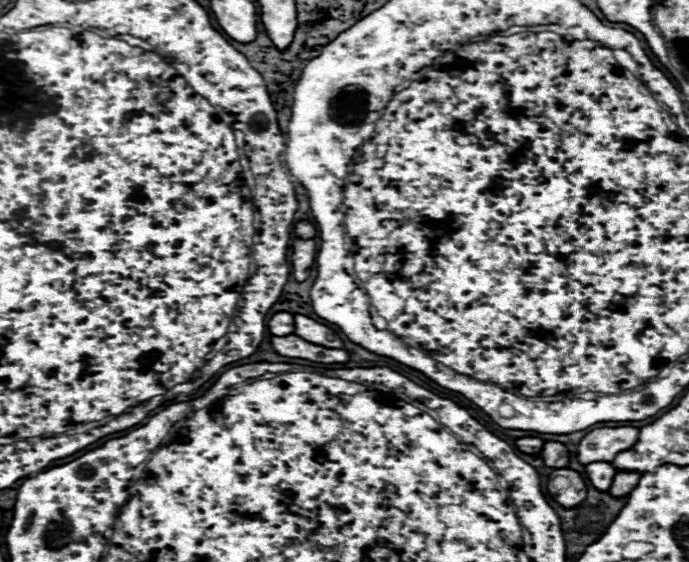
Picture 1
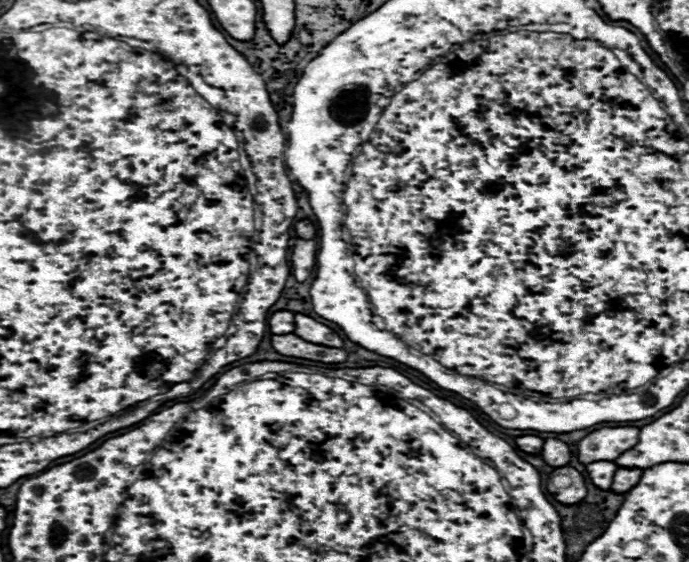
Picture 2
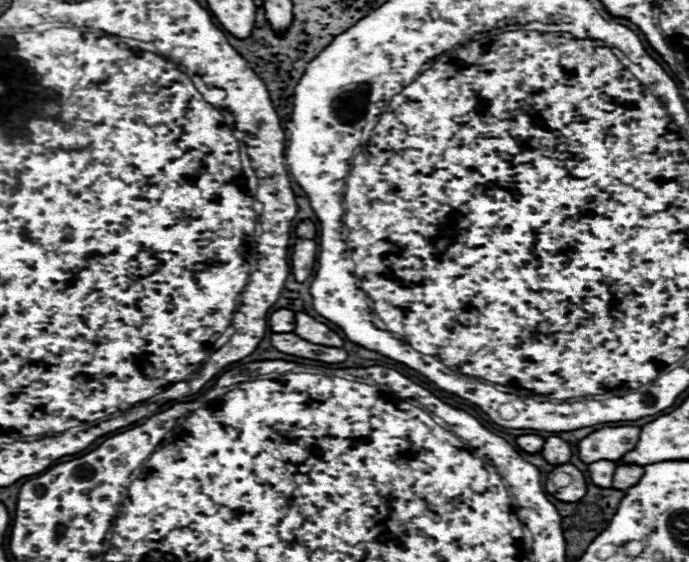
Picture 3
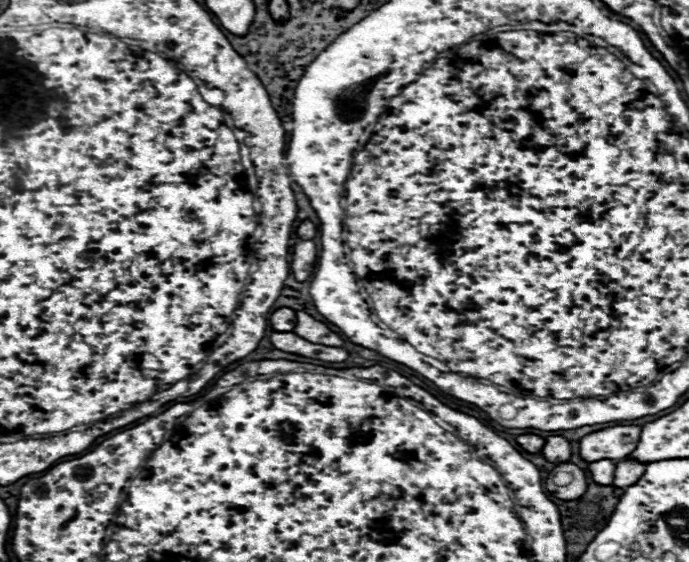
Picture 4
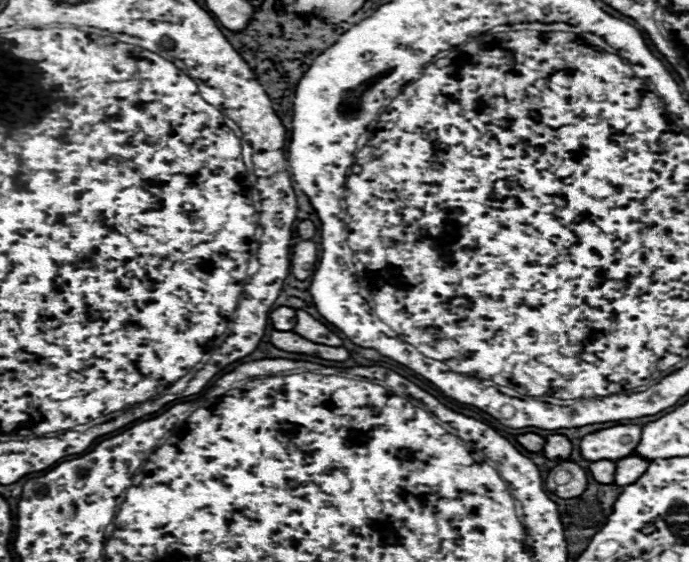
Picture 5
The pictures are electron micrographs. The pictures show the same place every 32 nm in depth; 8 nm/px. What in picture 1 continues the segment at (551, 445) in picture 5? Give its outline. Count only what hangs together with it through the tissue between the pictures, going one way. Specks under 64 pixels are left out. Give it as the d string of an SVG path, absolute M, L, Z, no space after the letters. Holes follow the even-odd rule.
M548 440L548 442L544 442L544 448L540 452L540 458L550 468L564 468L564 466L568 466L570 452L568 452L568 448L562 442Z

